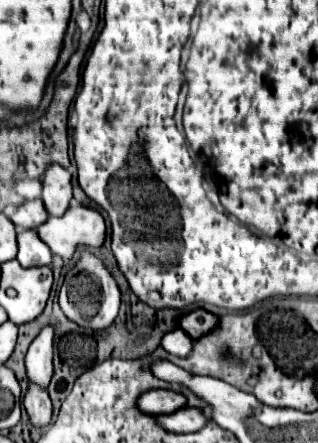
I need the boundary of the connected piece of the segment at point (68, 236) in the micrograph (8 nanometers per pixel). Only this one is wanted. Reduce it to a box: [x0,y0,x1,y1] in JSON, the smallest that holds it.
[38,202,106,260]

